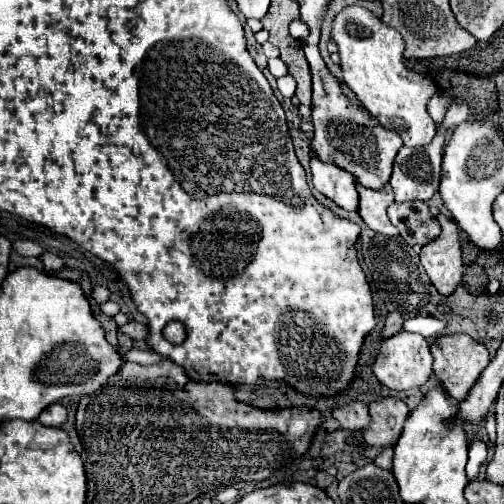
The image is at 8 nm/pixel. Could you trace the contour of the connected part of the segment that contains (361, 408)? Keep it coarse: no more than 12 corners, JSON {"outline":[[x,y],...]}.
{"outline":[[364,402],[336,406],[332,416],[344,430],[360,432],[368,424]]}

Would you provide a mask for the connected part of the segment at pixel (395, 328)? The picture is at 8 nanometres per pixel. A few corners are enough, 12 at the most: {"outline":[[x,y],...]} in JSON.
{"outline":[[390,312],[382,328],[382,338],[402,330],[400,312]]}

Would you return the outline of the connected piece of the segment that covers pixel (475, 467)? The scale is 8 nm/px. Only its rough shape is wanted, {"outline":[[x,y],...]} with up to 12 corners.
{"outline":[[472,442],[466,464],[470,480],[486,462],[484,442]]}

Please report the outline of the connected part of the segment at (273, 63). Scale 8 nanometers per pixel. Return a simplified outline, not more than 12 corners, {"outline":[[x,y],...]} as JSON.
{"outline":[[280,58],[268,60],[268,70],[274,78],[288,74],[286,66]]}

